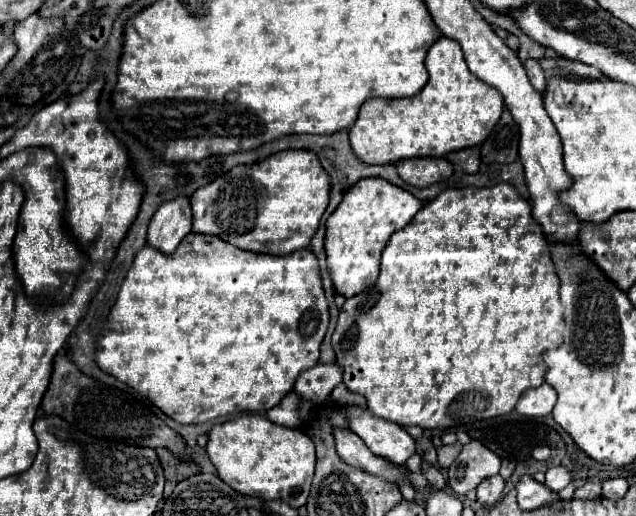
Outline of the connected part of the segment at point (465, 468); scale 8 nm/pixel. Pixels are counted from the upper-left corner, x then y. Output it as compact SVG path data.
M470 441L448 469L448 485L456 495L466 495L476 489L486 477L500 471L500 457L484 447L480 441Z

